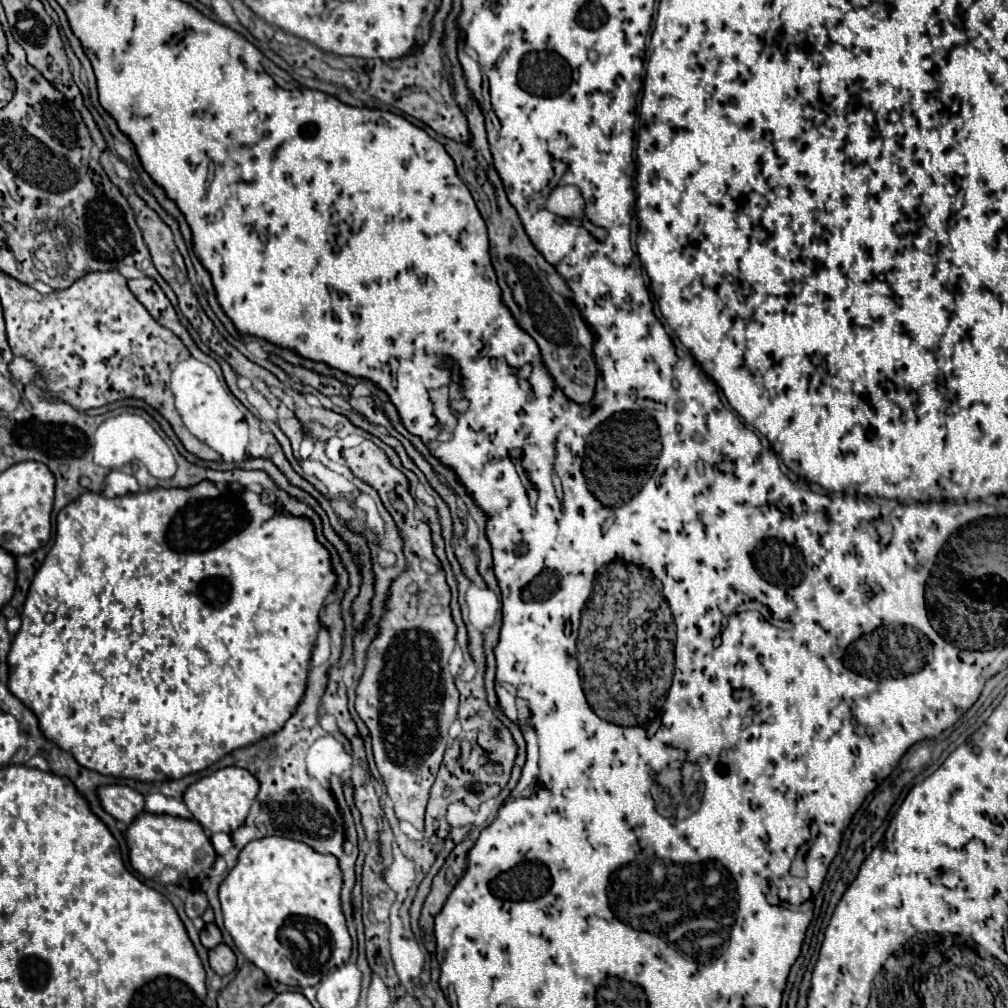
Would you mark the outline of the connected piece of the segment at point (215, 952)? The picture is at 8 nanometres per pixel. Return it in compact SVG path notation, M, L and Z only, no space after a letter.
M218 944L216 948L208 950L208 960L210 960L210 968L218 976L226 976L236 968L236 956L226 944Z

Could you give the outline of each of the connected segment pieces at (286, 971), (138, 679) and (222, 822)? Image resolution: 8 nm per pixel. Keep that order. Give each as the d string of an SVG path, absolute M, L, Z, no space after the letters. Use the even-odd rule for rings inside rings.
M266 836L248 842L236 860L236 866L228 872L220 884L218 896L224 916L224 926L230 932L236 948L246 960L256 964L270 980L286 986L314 986L332 968L344 964L352 952L352 940L346 928L346 920L340 908L342 872L338 860L330 854L318 854L308 844L282 836ZM304 938L308 948L304 948Z
M200 482L192 488L154 488L154 490L148 490L148 492L140 492L140 494L128 494L128 496L120 496L120 498L104 498L102 494L94 494L94 492L84 492L80 498L76 498L74 502L70 502L68 506L64 506L58 516L56 516L56 536L54 536L54 544L50 548L50 552L46 554L42 566L36 570L34 578L32 578L32 584L30 584L30 592L26 596L26 602L24 602L24 608L22 608L22 626L18 630L18 634L14 636L14 642L12 642L12 648L8 652L8 688L12 690L12 694L16 694L16 698L20 698L20 702L24 702L24 706L28 706L36 718L38 718L38 724L40 724L40 730L42 734L52 742L56 744L58 748L70 752L76 762L80 762L80 766L88 766L88 770L96 770L100 774L108 774L108 776L116 776L116 778L134 778L134 780L140 780L140 782L150 782L150 780L178 780L190 772L198 772L198 770L204 770L208 768L210 764L214 764L216 760L220 760L222 756L226 756L228 752L232 752L234 748L242 748L242 746L248 746L256 740L260 740L262 736L268 736L268 734L274 734L276 730L280 730L284 726L284 722L294 714L298 702L302 700L302 694L304 694L304 688L306 688L306 678L308 678L308 664L310 664L310 648L314 644L314 638L316 638L316 632L320 628L320 620L318 620L318 614L322 610L322 602L324 598L330 594L334 582L336 582L336 576L332 574L330 570L330 556L328 556L328 550L316 542L316 536L314 536L314 528L308 520L304 518L292 518L292 516L276 516L274 514L274 506L264 506L260 502L260 494L258 490L238 490L234 492L232 488L218 488L214 486L212 482ZM46 614L54 614L54 620L52 622L46 622L44 616Z
M228 766L190 784L184 792L184 804L194 816L194 820L200 826L208 828L210 832L234 832L238 826L244 824L256 794L258 794L258 780L244 768Z

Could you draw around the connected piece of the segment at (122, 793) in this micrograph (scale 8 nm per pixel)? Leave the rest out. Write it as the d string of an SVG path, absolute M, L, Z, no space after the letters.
M122 784L100 786L100 804L116 820L130 824L136 814L144 812L144 796Z

